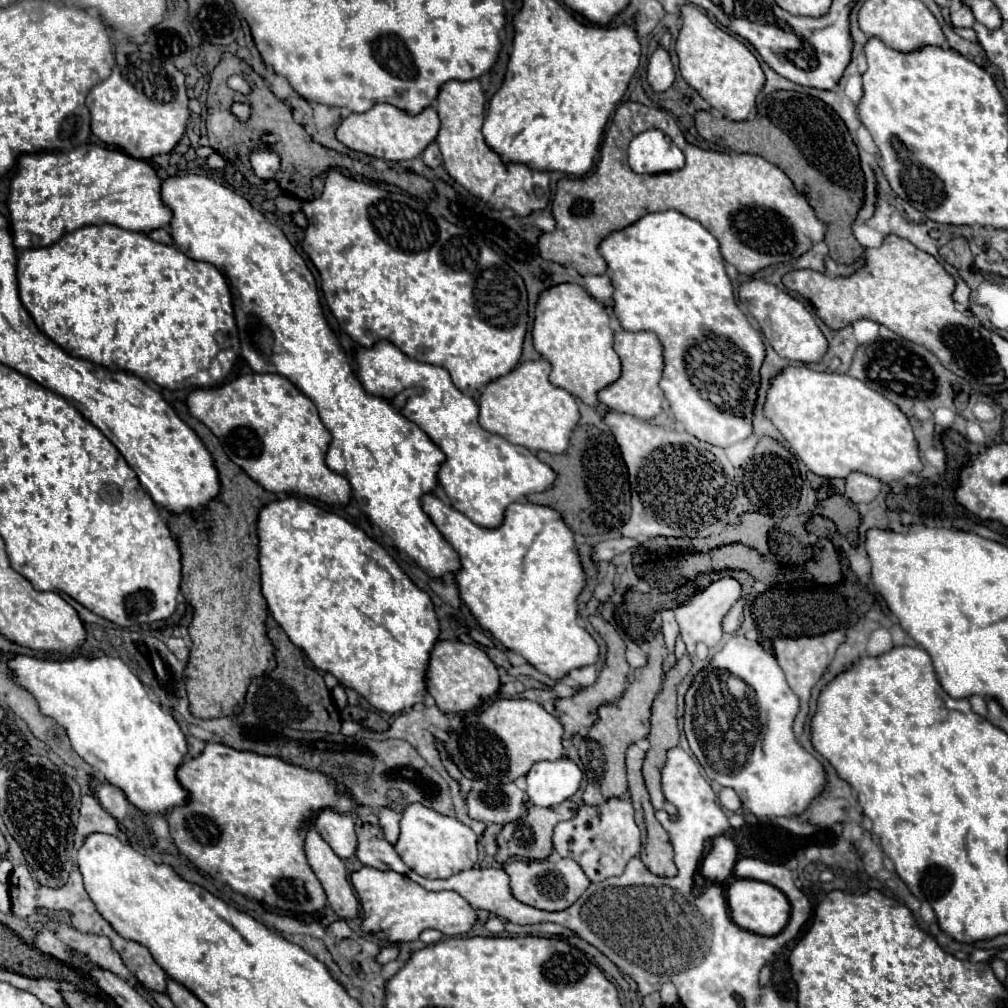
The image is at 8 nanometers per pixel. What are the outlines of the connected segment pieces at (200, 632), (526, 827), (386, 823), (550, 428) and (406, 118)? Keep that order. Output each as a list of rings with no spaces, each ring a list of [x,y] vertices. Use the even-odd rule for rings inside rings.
[[[175,403],[177,415],[201,437],[209,453],[215,457],[215,465],[221,477],[221,493],[215,501],[211,501],[207,513],[201,519],[183,515],[169,515],[171,533],[181,551],[183,565],[183,597],[193,607],[193,619],[189,625],[191,637],[191,653],[189,663],[185,667],[185,689],[189,697],[189,711],[199,719],[215,719],[225,715],[241,713],[243,697],[247,695],[247,685],[267,671],[275,669],[275,649],[267,637],[265,619],[267,619],[267,603],[261,593],[261,571],[259,571],[259,541],[257,541],[257,519],[265,505],[277,499],[277,495],[265,491],[261,485],[251,481],[239,465],[235,465],[219,445],[219,439],[195,417],[189,415],[183,403]]]
[[[527,801],[529,815],[521,821],[507,823],[497,837],[499,855],[495,857],[501,865],[513,857],[541,861],[553,853],[551,833],[563,819],[555,809],[543,809]]]
[[[381,809],[379,811],[379,825],[383,829],[385,839],[395,845],[395,841],[399,839],[399,813],[393,809]]]
[[[545,359],[517,365],[499,381],[487,385],[479,403],[479,423],[489,433],[495,433],[513,445],[523,445],[531,451],[563,453],[569,447],[573,429],[581,415],[575,397],[549,383],[551,365]]]
[[[377,103],[367,113],[351,113],[337,127],[337,139],[343,145],[347,145],[353,151],[387,161],[405,161],[419,157],[427,149],[427,145],[435,141],[437,133],[439,133],[439,117],[433,107],[427,107],[423,109],[423,113],[413,117],[389,103]]]

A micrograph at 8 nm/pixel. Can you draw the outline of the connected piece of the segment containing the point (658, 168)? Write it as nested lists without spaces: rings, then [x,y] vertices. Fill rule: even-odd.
[[[649,129],[649,131],[639,133],[629,143],[629,165],[635,173],[669,173],[669,171],[673,171],[671,167],[685,165],[685,155],[665,133],[661,133],[659,129]]]

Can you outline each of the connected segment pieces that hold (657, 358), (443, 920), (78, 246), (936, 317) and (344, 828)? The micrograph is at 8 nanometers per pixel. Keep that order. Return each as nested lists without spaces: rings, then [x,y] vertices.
[[[619,331],[615,333],[615,351],[621,359],[623,373],[621,377],[599,393],[601,403],[619,413],[627,413],[639,419],[653,419],[661,413],[663,391],[659,389],[659,381],[663,375],[663,345],[655,333],[631,333]]]
[[[363,867],[351,875],[351,883],[359,895],[363,909],[363,931],[367,933],[383,933],[393,943],[415,941],[421,931],[437,929],[443,935],[455,937],[465,935],[477,921],[477,911],[453,891],[427,891],[415,881],[395,871],[379,871],[373,867]]]
[[[87,225],[87,227],[81,227],[73,233],[67,233],[65,237],[61,237],[57,243],[53,243],[49,247],[25,249],[19,255],[19,261],[17,261],[17,281],[19,281],[21,303],[31,313],[37,327],[49,339],[53,339],[65,353],[71,353],[73,357],[83,357],[87,361],[103,365],[105,369],[125,371],[125,373],[131,373],[131,375],[143,379],[143,381],[153,381],[153,383],[157,383],[159,387],[165,387],[165,389],[207,389],[207,387],[221,385],[225,381],[227,373],[231,371],[235,359],[237,359],[239,339],[237,339],[237,327],[235,327],[235,317],[233,317],[233,303],[231,303],[231,293],[229,293],[227,281],[221,275],[221,271],[211,263],[189,259],[175,245],[155,243],[145,233],[125,231],[117,225]]]
[[[887,235],[877,249],[865,249],[865,267],[851,277],[831,279],[819,271],[799,269],[783,277],[789,291],[809,299],[817,317],[833,331],[839,331],[859,319],[871,319],[891,331],[923,345],[955,375],[983,385],[1005,383],[1005,371],[993,351],[991,333],[967,315],[955,309],[955,279],[931,257],[909,241]]]
[[[325,809],[315,819],[315,827],[325,843],[335,851],[339,859],[351,859],[355,857],[357,849],[357,835],[355,835],[355,823],[353,817],[335,813],[331,809]]]

